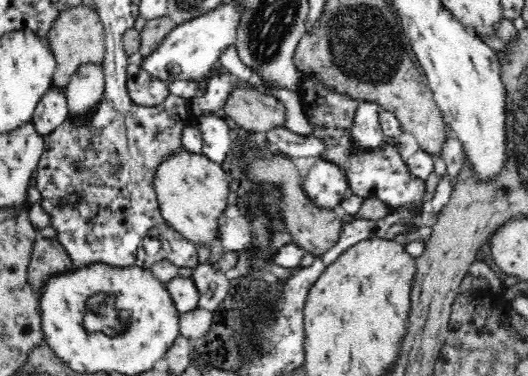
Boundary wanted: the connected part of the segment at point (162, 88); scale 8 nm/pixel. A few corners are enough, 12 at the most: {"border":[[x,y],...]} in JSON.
{"border":[[127,66],[126,87],[134,103],[158,105],[169,84]]}

